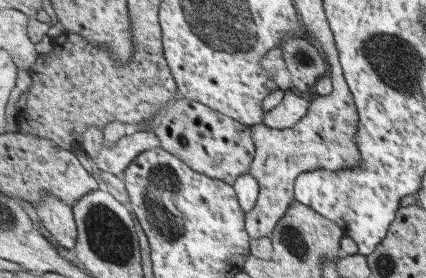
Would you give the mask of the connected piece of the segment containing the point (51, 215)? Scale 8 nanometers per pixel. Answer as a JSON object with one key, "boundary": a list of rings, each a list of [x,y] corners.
{"boundary":[[[45,194],[43,200],[34,202],[36,212],[43,226],[56,238],[59,244],[69,250],[79,242],[79,226],[73,207],[53,194]]]}

